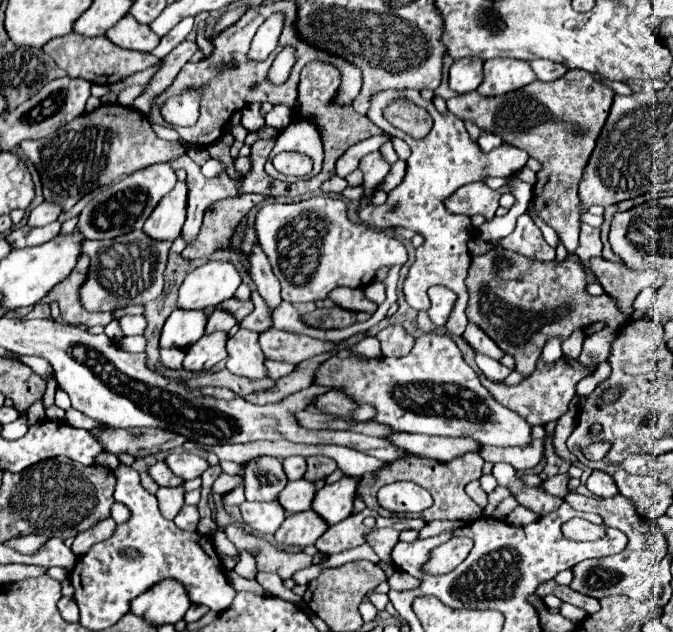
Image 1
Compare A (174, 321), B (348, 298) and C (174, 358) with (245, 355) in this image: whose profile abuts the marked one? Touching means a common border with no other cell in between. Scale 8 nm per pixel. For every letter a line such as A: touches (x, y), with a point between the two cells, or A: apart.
A: apart
B: apart
C: apart

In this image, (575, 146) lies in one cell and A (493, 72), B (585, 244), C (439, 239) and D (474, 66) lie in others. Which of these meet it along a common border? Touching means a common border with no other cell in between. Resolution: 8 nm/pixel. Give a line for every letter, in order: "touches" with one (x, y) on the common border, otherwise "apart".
A: touches (505, 93)
B: touches (578, 239)
C: touches (518, 147)
D: touches (467, 92)

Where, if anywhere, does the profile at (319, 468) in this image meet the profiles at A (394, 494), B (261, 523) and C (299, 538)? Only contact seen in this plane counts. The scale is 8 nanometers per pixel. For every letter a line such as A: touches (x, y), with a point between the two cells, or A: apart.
A: apart
B: apart
C: apart

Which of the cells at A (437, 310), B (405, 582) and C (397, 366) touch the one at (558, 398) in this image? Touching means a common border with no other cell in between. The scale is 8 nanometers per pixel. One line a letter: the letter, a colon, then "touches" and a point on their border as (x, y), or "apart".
A: apart
B: apart
C: touches (502, 403)

